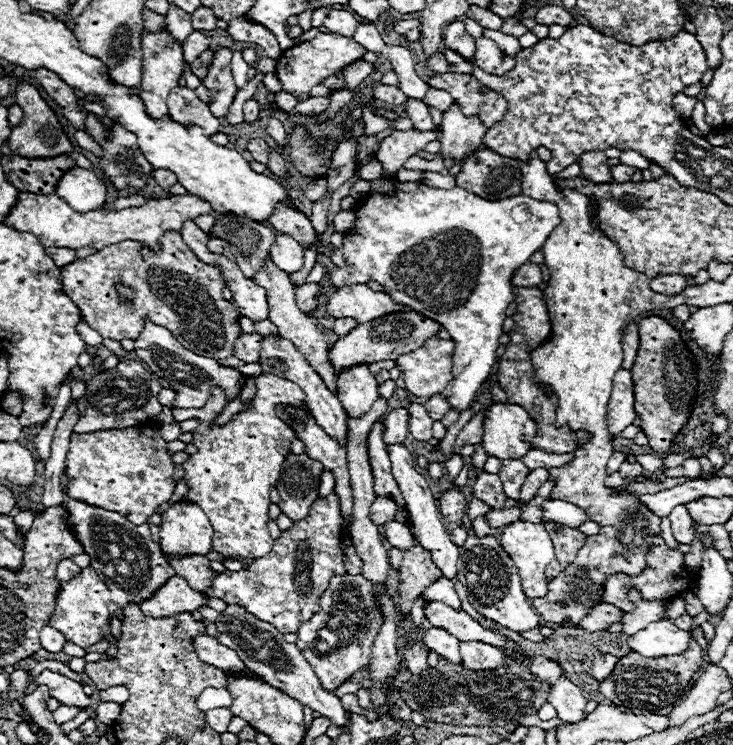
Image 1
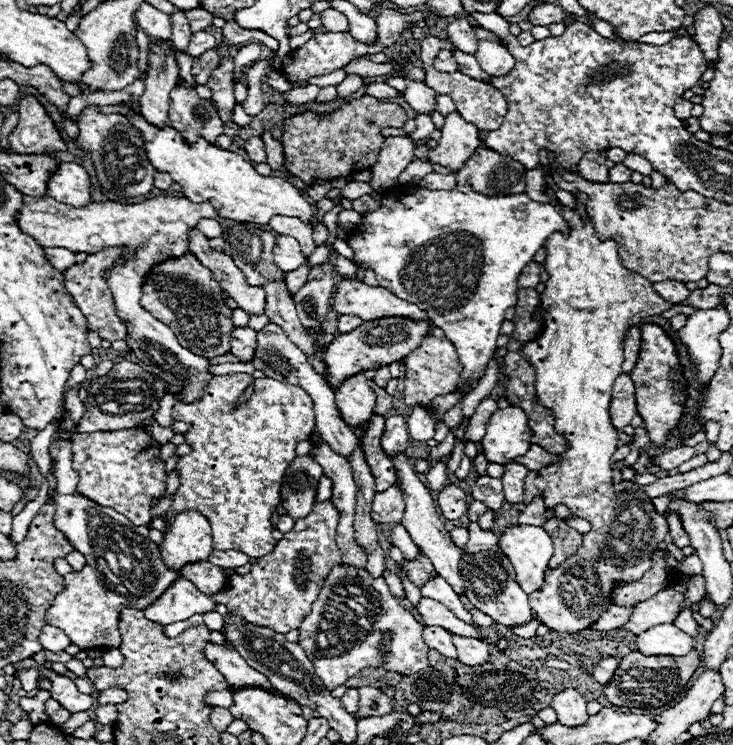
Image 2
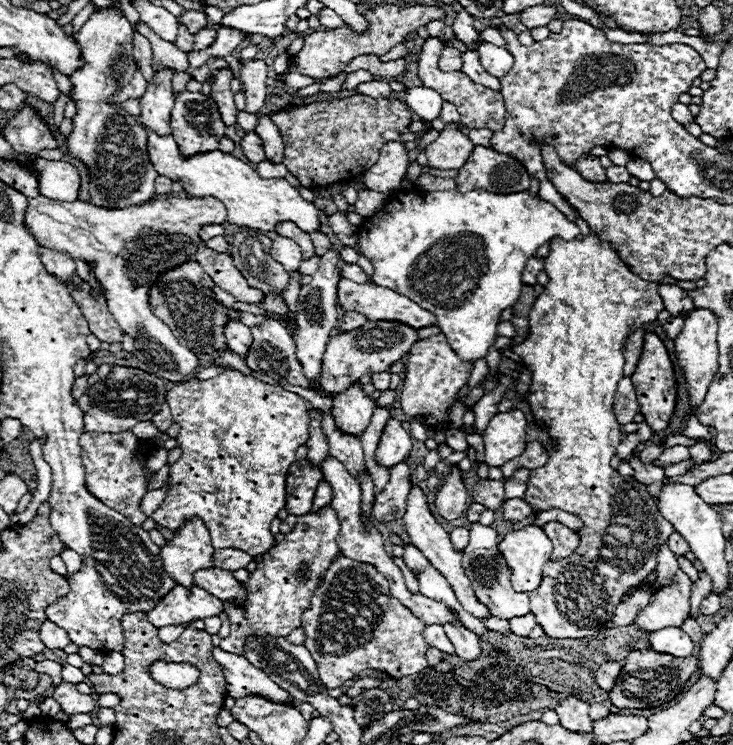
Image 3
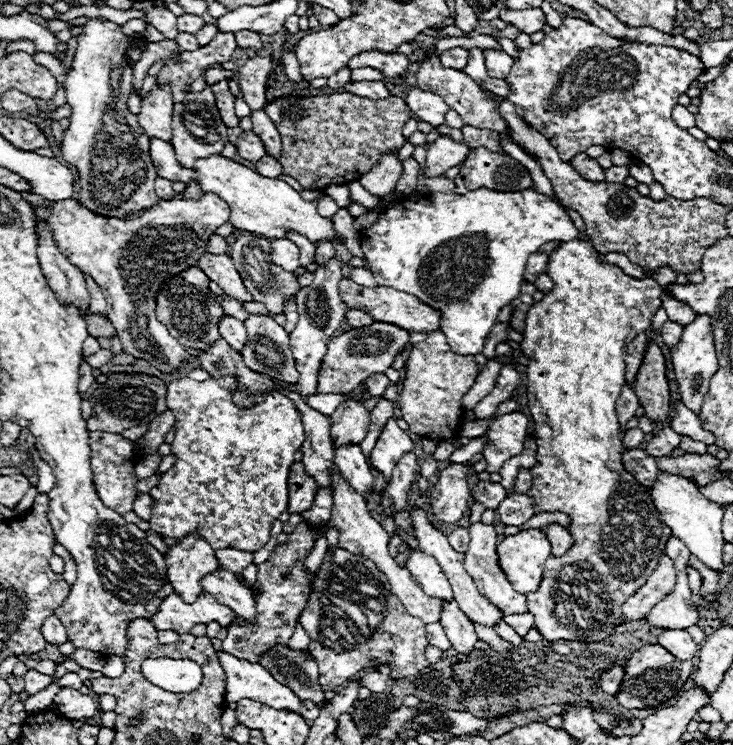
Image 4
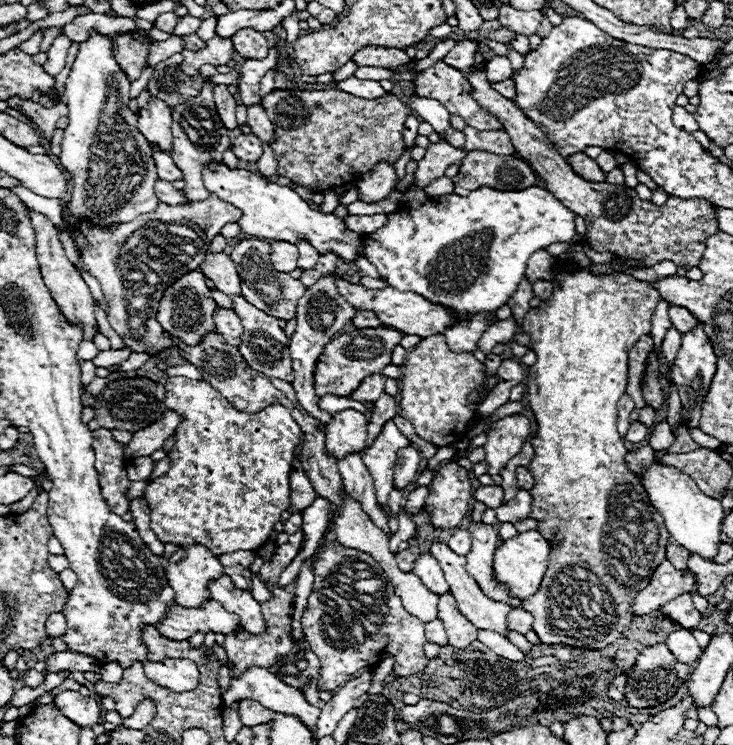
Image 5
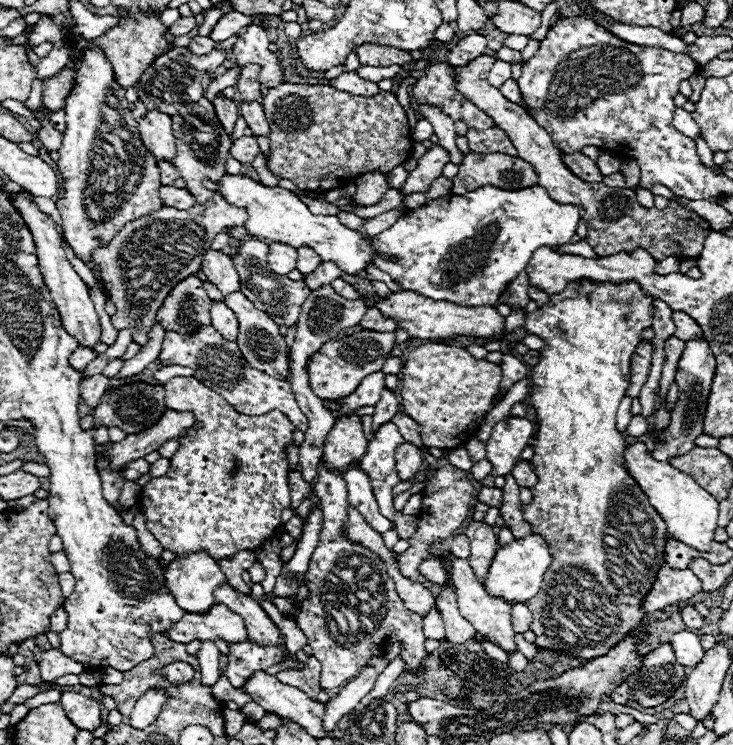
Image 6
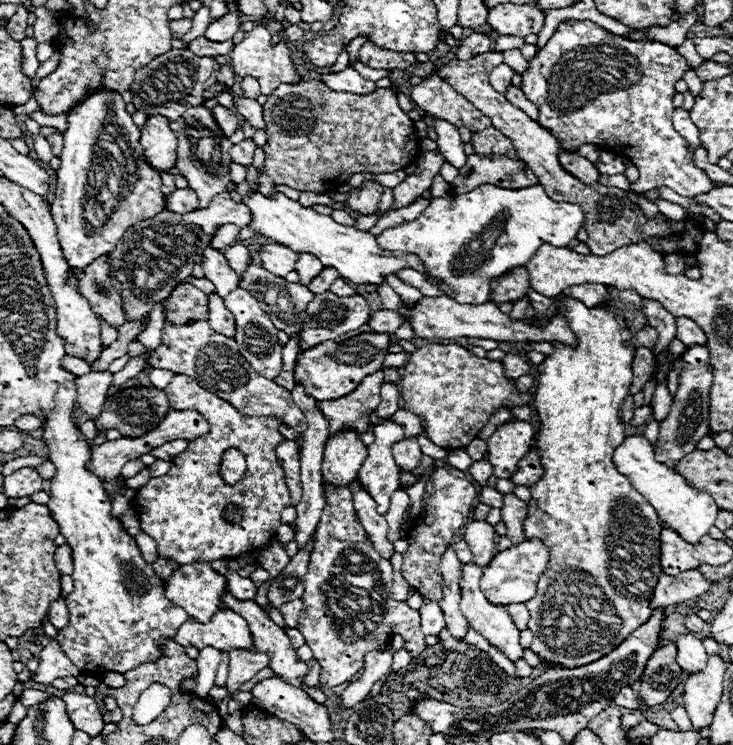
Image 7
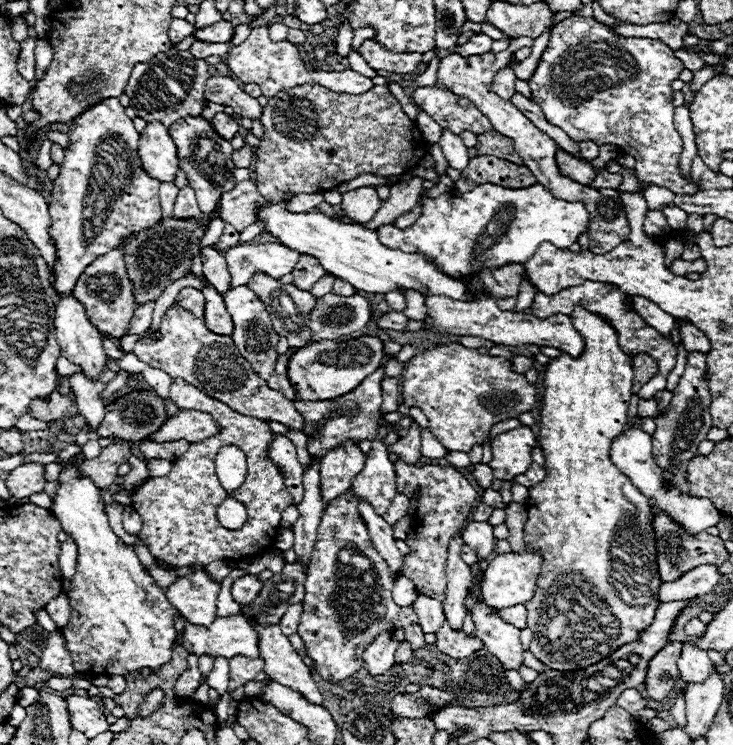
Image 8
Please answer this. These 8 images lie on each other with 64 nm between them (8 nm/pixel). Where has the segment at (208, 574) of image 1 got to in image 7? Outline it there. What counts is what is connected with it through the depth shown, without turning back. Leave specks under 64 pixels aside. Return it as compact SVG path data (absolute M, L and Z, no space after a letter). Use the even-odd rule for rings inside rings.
M226 592L224 596L220 596L220 600L222 600L224 606L228 606L230 610L234 610L234 612L240 614L242 618L246 618L246 622L248 622L248 626L250 626L250 632L254 634L254 646L256 646L260 652L266 652L266 654L270 656L270 668L274 670L276 676L280 676L280 678L286 680L288 684L300 686L300 688L308 692L310 698L314 698L316 702L320 702L320 704L326 702L326 694L324 694L322 690L314 690L314 688L307 687L303 683L304 676L308 671L308 666L305 662L296 658L296 652L290 648L290 640L288 640L286 632L284 632L280 626L276 626L276 624L264 614L264 610L262 610L254 600L238 600L238 598L234 598L230 592Z

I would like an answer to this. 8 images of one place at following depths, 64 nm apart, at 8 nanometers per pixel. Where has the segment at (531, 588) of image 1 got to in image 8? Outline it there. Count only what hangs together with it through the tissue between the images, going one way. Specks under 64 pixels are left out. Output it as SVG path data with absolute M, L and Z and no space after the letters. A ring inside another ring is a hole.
M524 550L518 554L516 552L498 554L494 560L488 562L488 568L484 570L484 582L482 582L484 602L498 610L528 602L534 596L540 570L542 570L542 554L538 550Z

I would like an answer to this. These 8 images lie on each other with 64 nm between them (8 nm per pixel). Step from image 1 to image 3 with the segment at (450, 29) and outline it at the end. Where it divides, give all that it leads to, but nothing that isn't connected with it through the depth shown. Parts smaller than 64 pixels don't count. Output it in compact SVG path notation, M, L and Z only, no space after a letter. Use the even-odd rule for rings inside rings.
M460 10L456 20L452 22L452 32L454 38L464 42L468 46L468 50L476 50L478 48L478 30L472 26L472 16L466 10Z

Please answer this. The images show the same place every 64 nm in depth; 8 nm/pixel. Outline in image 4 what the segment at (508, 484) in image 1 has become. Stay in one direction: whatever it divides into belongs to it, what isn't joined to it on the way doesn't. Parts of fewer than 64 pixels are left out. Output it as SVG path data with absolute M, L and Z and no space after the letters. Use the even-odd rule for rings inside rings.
M520 468L518 470L518 476L516 476L516 482L514 482L514 490L512 494L526 494L532 486L532 476L526 468Z

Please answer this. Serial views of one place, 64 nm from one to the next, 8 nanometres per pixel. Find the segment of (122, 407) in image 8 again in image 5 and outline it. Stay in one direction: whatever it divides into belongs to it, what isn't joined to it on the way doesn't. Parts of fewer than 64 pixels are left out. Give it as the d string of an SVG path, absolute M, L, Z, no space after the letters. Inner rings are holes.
M120 378L114 382L108 382L106 388L96 396L84 396L84 404L90 404L96 412L96 416L88 422L90 430L108 428L108 430L142 430L150 424L154 424L168 408L164 404L166 388L160 382L152 382L148 378Z

